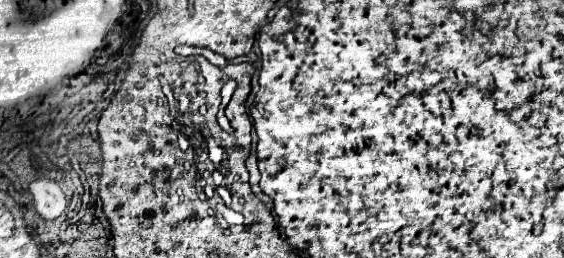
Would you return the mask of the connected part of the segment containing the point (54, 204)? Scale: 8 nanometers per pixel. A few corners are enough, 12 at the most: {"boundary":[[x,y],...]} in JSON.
{"boundary":[[48,178],[30,184],[36,212],[58,218],[68,206],[64,192]]}

